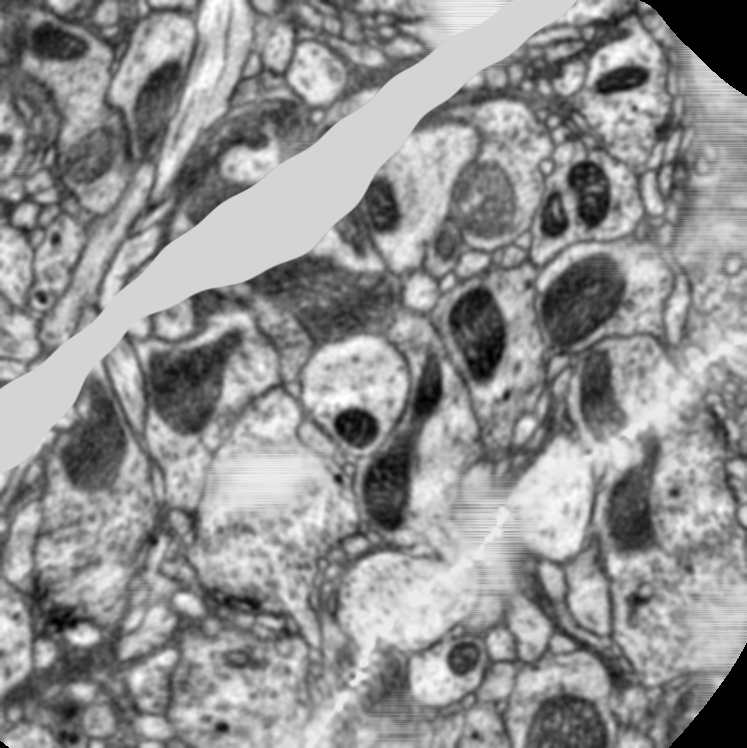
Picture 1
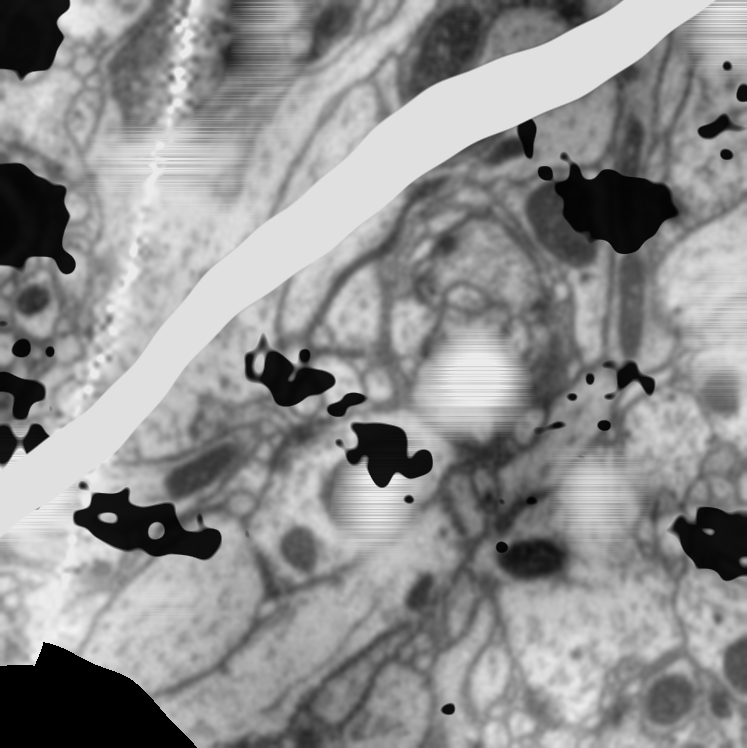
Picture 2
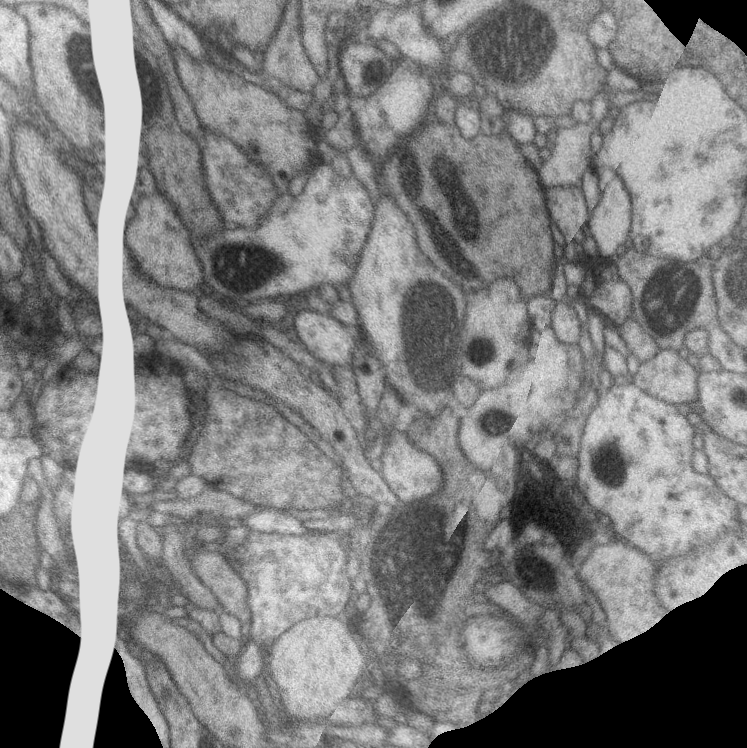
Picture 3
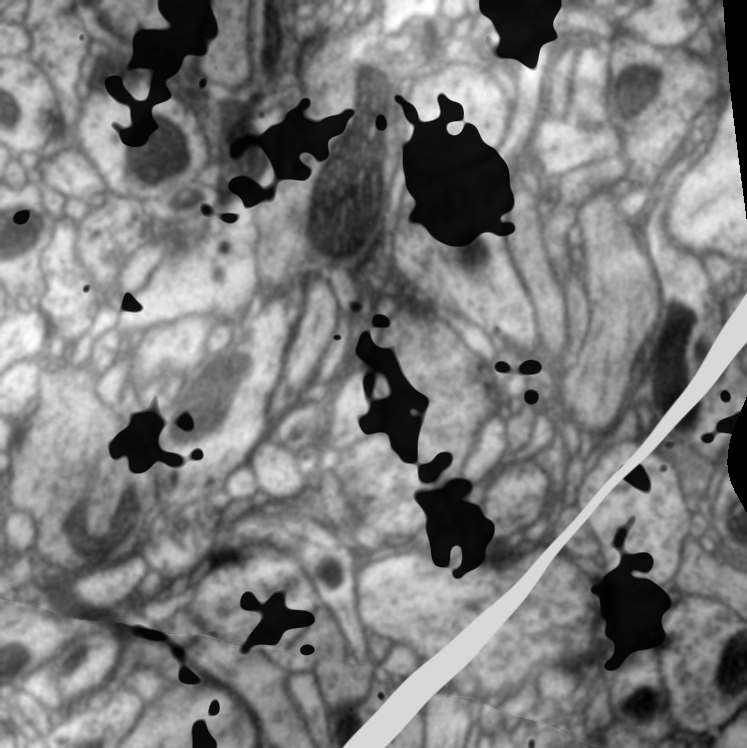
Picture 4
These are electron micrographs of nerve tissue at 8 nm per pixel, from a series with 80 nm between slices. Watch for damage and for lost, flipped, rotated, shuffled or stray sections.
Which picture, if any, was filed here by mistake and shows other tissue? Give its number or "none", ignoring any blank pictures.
1

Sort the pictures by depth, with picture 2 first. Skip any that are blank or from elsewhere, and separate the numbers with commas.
2, 4, 3

